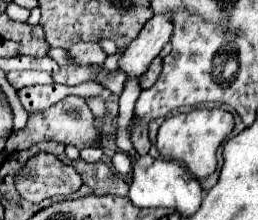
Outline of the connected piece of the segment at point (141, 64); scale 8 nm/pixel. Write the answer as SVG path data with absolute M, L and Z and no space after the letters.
M152 17L144 25L140 35L122 51L122 57L118 61L122 73L126 77L142 77L164 43L168 43L170 35L172 23L168 21L168 17Z

